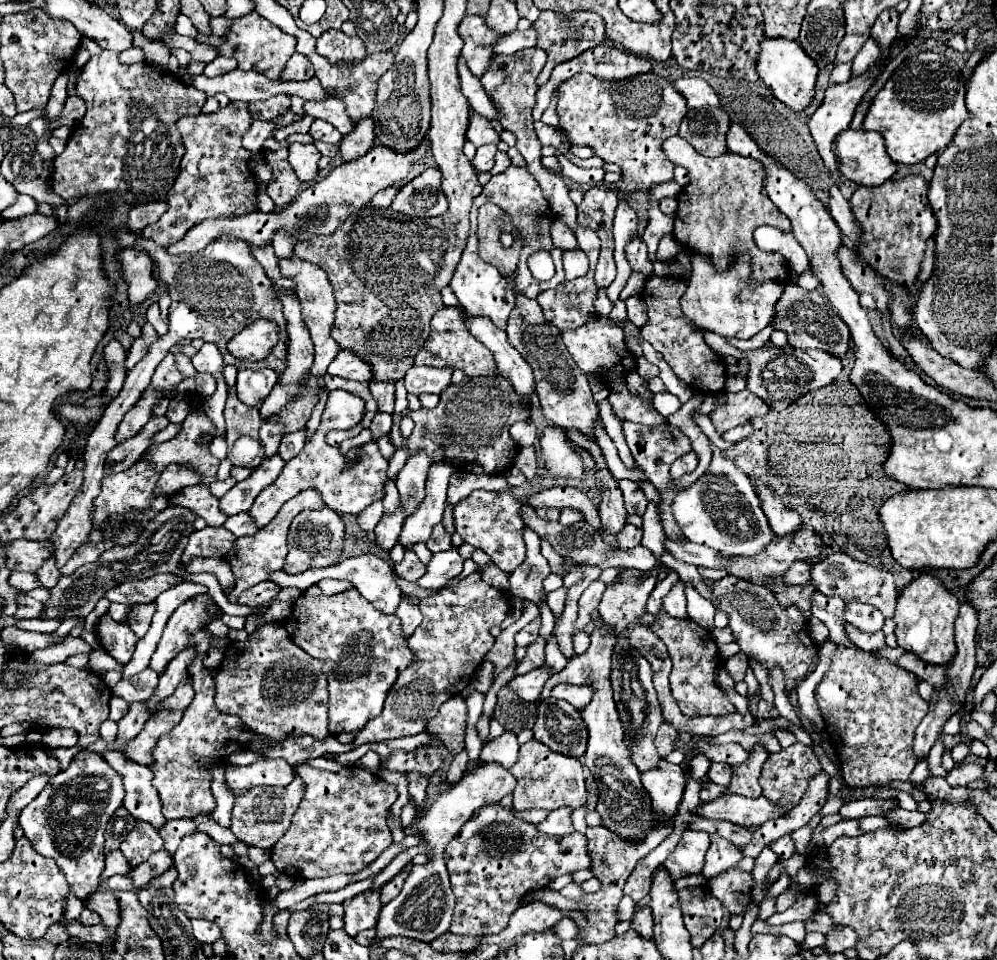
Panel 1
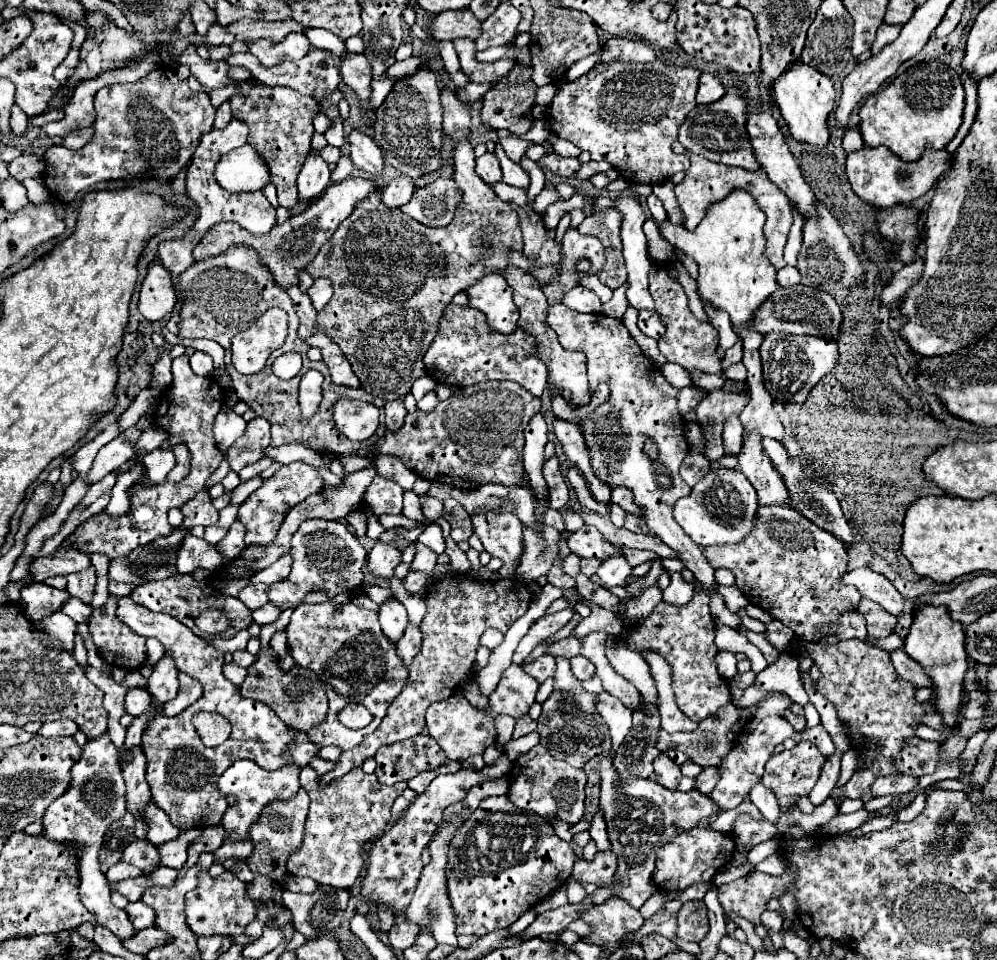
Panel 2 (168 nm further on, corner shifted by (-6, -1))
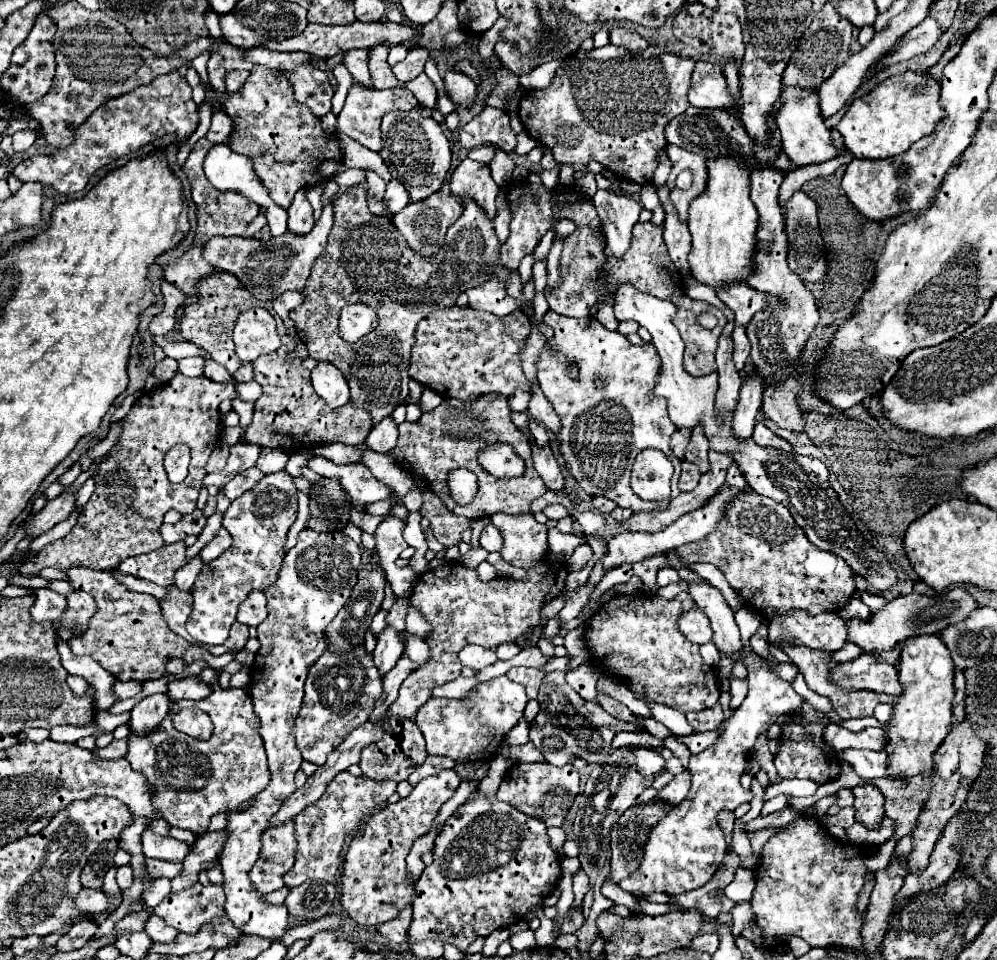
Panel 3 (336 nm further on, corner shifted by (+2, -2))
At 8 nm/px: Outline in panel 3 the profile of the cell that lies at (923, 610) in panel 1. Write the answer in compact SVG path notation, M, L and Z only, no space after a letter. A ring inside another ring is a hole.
M938 634L904 640L900 654L900 682L904 692L894 706L894 714L886 728L890 776L906 780L916 774L928 774L934 768L932 756L944 742L948 726L952 724L954 668L950 652Z

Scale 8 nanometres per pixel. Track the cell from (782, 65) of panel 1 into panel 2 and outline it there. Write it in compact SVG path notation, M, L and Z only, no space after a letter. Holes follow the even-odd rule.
M794 63L790 71L786 71L772 85L772 97L774 97L774 103L780 107L780 115L784 117L794 141L806 143L818 149L828 145L830 141L828 115L834 109L836 93L834 93L832 81L826 75L820 75L820 71L812 67L804 67L802 63Z

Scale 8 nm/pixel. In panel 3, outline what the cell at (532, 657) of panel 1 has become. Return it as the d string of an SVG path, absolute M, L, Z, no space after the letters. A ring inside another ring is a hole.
M512 668L512 670L508 670L506 676L508 676L510 680L514 680L514 682L522 684L522 686L526 688L528 698L536 698L538 688L540 688L546 672L540 670L540 668Z

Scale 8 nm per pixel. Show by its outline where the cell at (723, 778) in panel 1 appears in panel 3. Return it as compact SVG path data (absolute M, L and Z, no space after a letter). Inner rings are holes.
M684 770L682 774L674 776L674 780L658 792L658 800L664 800L664 802L672 802L672 804L680 804L686 796L688 796L688 790L692 786L692 774L688 770Z

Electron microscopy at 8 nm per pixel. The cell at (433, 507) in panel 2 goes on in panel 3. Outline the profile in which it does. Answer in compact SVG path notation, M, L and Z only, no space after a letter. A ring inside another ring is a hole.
M420 490L410 492L410 494L406 494L406 496L402 498L402 502L404 502L404 506L406 506L408 510L420 510L420 508L422 508L422 492L420 492Z

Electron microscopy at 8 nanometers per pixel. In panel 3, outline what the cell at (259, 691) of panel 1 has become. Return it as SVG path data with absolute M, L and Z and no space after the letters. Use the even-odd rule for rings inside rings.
M186 708L174 714L174 726L198 740L210 740L212 736L212 720L200 712L198 708Z

